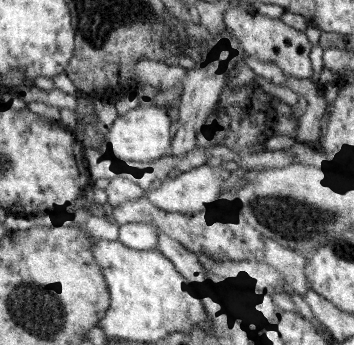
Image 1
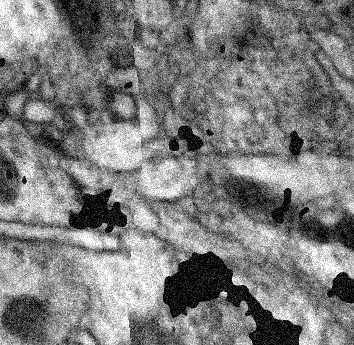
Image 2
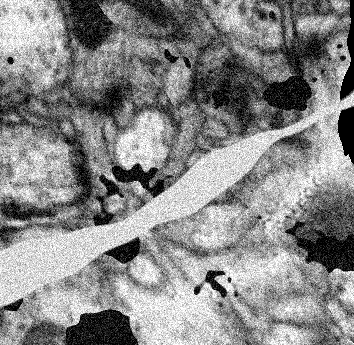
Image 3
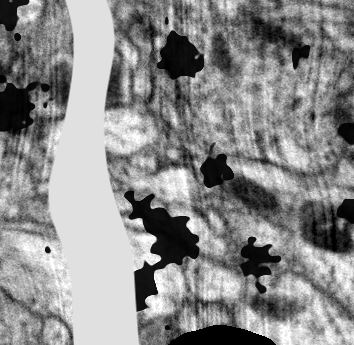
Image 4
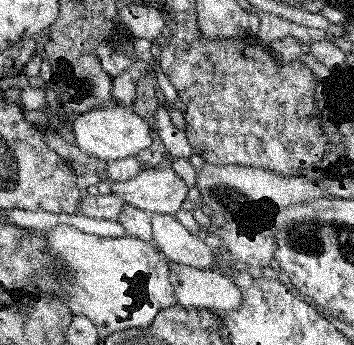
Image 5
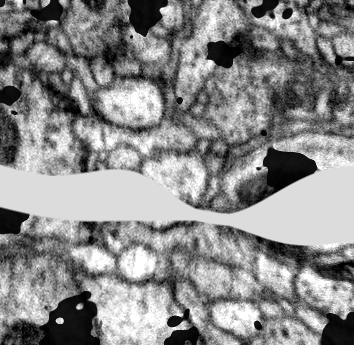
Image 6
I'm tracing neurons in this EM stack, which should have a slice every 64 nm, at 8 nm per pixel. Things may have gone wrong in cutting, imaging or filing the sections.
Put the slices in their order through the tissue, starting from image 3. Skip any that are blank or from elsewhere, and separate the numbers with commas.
3, 1, 6, 2, 5, 4

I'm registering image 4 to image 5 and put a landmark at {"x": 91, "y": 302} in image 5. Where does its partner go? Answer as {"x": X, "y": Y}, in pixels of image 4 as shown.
{"x": 66, "y": 307}

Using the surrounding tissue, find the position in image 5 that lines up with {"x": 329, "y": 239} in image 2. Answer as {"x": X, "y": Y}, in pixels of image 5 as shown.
{"x": 328, "y": 252}

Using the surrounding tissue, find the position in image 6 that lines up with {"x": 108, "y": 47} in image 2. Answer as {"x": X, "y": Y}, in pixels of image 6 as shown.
{"x": 111, "y": 1}

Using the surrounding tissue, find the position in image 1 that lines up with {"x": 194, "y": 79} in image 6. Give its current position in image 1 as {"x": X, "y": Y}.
{"x": 192, "y": 102}

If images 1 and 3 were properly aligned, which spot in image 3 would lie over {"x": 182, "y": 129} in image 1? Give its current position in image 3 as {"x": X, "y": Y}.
{"x": 176, "y": 132}

